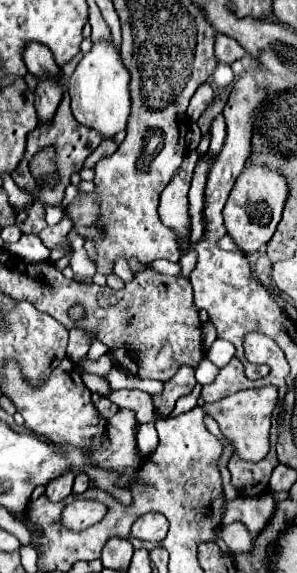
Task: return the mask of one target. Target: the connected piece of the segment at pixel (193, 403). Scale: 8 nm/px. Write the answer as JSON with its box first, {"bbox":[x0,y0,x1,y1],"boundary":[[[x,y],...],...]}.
{"bbox":[169,385,201,417],"boundary":[[[197,385],[187,397],[183,397],[183,399],[179,399],[179,403],[175,405],[175,409],[171,411],[171,415],[169,417],[177,417],[177,415],[181,415],[181,413],[187,413],[187,411],[191,411],[193,407],[197,407],[197,397],[199,397],[199,389],[201,389],[201,385]]]}

